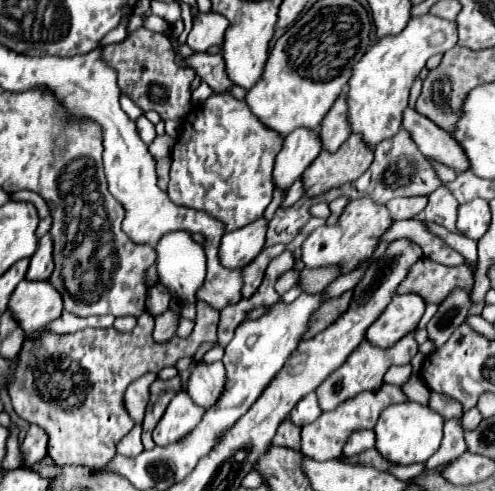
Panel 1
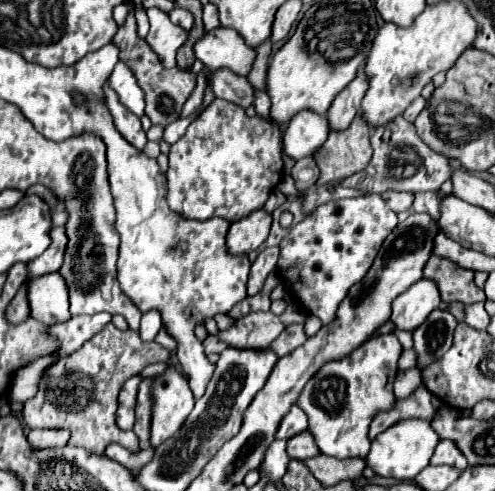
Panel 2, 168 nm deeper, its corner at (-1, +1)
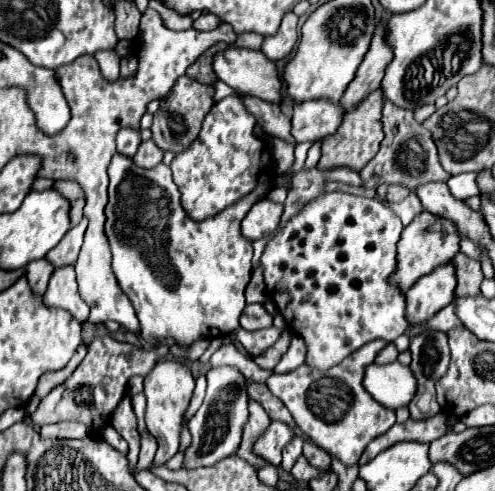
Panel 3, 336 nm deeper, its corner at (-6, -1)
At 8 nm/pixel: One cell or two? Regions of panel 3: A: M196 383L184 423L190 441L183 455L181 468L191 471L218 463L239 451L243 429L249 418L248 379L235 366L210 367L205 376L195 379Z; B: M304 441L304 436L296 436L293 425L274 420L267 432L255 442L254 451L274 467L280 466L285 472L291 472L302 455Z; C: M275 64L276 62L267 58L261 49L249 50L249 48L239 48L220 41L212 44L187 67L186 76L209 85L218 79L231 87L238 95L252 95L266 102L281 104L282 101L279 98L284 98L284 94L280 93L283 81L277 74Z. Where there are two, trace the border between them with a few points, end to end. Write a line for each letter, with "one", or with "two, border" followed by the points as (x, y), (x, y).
A: two, border (205, 376), (205, 394), (203, 399), (200, 406), (185, 424)
B: two, border (296, 436), (281, 451), (280, 465)
C: two, border (228, 46), (217, 51), (211, 58), (211, 67), (218, 78)

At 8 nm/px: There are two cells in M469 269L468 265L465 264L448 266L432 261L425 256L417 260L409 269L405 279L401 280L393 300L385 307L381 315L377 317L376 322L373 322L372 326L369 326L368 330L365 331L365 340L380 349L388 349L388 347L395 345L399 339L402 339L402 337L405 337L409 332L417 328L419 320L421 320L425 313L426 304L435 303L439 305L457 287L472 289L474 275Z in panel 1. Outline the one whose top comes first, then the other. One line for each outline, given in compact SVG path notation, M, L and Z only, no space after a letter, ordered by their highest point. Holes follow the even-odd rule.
M423 256L401 280L396 295L415 293L425 304L442 303L457 287L472 289L474 275L468 265L448 266Z
M415 293L395 295L376 322L365 331L365 340L374 347L388 349L417 328L425 313L425 302Z

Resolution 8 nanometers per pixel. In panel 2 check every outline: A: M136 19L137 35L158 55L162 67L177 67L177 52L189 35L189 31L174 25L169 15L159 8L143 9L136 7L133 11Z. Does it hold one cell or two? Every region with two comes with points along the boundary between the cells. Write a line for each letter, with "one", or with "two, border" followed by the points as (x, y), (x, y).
A: two, border (145, 9), (144, 11), (149, 22), (149, 30), (144, 37), (145, 39)

